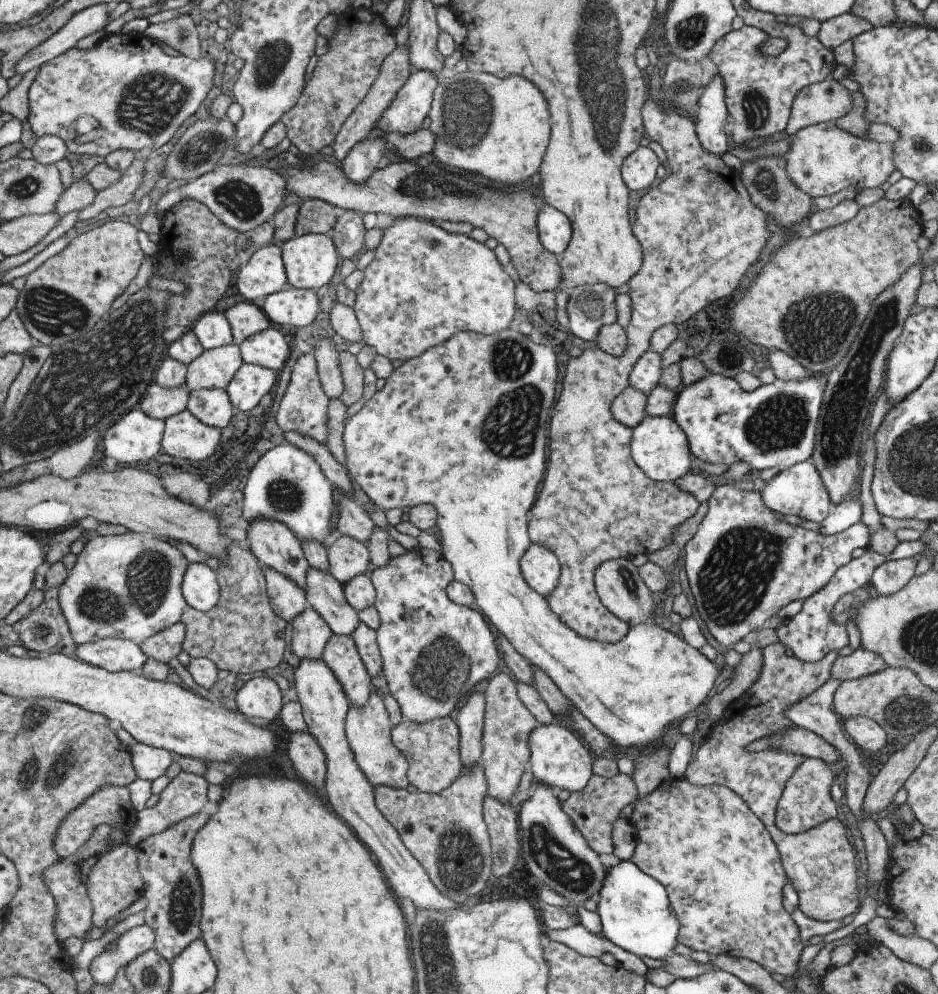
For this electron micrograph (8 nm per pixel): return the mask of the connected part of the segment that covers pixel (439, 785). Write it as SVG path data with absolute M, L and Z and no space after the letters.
M447 715L417 724L407 720L399 721L390 730L393 746L407 759L406 779L418 791L436 793L458 776L462 767L459 754L458 728Z

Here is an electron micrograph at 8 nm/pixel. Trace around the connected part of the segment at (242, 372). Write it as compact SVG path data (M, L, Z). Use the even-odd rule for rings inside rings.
M243 363L225 388L235 411L247 412L255 408L261 396L273 388L276 373L259 365Z

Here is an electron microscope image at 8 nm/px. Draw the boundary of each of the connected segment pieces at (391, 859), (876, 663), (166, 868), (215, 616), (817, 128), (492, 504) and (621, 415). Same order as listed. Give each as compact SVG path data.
M302 658L293 673L293 686L297 702L302 710L306 730L317 741L324 754L326 775L324 778L325 796L333 812L349 824L349 828L359 836L359 840L369 848L381 866L385 878L389 880L393 892L399 898L409 898L414 908L447 910L457 907L431 884L423 867L403 846L398 832L377 810L372 795L372 786L361 772L354 759L344 733L344 718L350 704L330 668L322 659Z
M857 648L850 655L839 654L831 665L830 677L839 679L858 679L878 673L885 668L883 659L874 652Z
M199 811L197 814L175 823L173 826L166 827L158 835L148 837L135 846L139 858L138 871L144 882L140 894L146 900L144 924L154 932L153 949L169 964L192 940L199 939L197 922L199 922L201 888L199 888L199 880L197 880L195 870L193 870L191 861L189 860L189 851L195 833L207 822L208 816Z
M227 540L224 550L226 555L218 560L219 568L215 571L218 601L206 613L189 606L183 609L179 620L184 626L181 648L192 658L207 657L223 672L239 673L239 676L267 668L274 672L285 652L283 630L287 624L270 607L255 555L235 540Z
M834 121L807 125L799 129L791 138L791 144L785 154L785 168L791 182L808 194L812 199L816 196L829 196L843 188L855 188L861 191L863 188L873 188L886 181L887 176L894 168L892 165L892 144L876 143L867 139L850 135L835 126Z
M506 328L490 335L479 334L473 331L457 332L455 336L447 338L445 342L437 346L427 348L421 355L403 361L398 368L392 369L385 379L383 388L366 394L366 399L360 410L349 418L342 428L342 443L344 446L344 464L356 485L368 496L368 499L382 512L391 509L401 509L403 505L429 504L436 510L435 526L439 534L441 553L450 564L453 579L467 585L474 596L475 606L478 611L497 628L508 643L531 665L547 673L550 679L557 685L561 694L587 719L599 732L612 740L626 758L635 753L645 752L649 748L661 746L661 736L671 720L677 718L681 721L685 714L693 712L699 704L704 703L713 691L713 682L717 678L718 670L713 661L709 661L701 655L697 649L689 646L679 636L671 634L656 626L651 620L644 623L629 626L627 634L617 642L602 643L586 639L569 630L549 610L545 599L534 590L531 590L519 570L519 557L526 551L530 542L525 525L525 512L531 508L537 486L543 478L545 470L545 430L549 420L549 410L555 398L555 384L557 384L557 368L555 367L555 354L549 344L536 344L527 335L519 333L513 328Z
M627 386L611 401L611 416L631 428L645 416L645 401L646 394Z

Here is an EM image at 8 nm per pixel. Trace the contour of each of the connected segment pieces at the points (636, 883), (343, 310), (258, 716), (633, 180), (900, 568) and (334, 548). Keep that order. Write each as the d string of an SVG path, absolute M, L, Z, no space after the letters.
M630 860L619 861L604 872L595 899L595 912L600 918L603 936L610 943L639 958L645 956L661 962L673 952L679 925L670 909L666 890L654 878L641 872Z
M334 301L329 311L327 323L334 334L349 342L350 348L355 349L362 345L360 328L350 306Z
M269 677L247 680L236 691L234 702L237 712L247 720L266 723L277 716L283 693Z
M638 146L629 153L621 163L620 177L628 190L643 190L649 188L655 180L657 156L648 147Z
M917 558L883 561L874 568L870 584L879 595L893 594L912 579L916 563Z
M337 533L334 542L326 548L328 572L343 584L353 575L364 573L370 562L368 550L363 542L346 534Z

